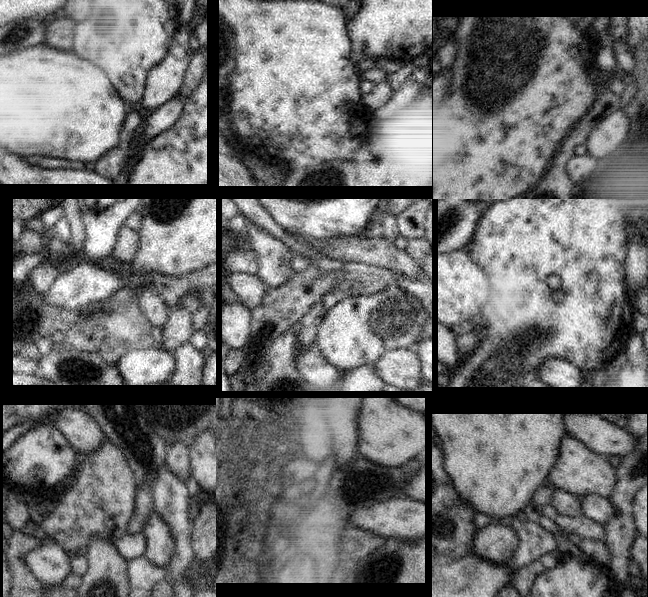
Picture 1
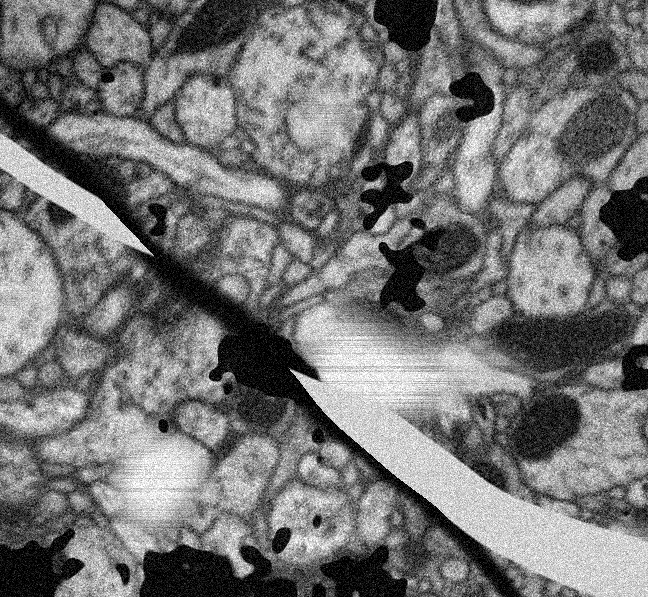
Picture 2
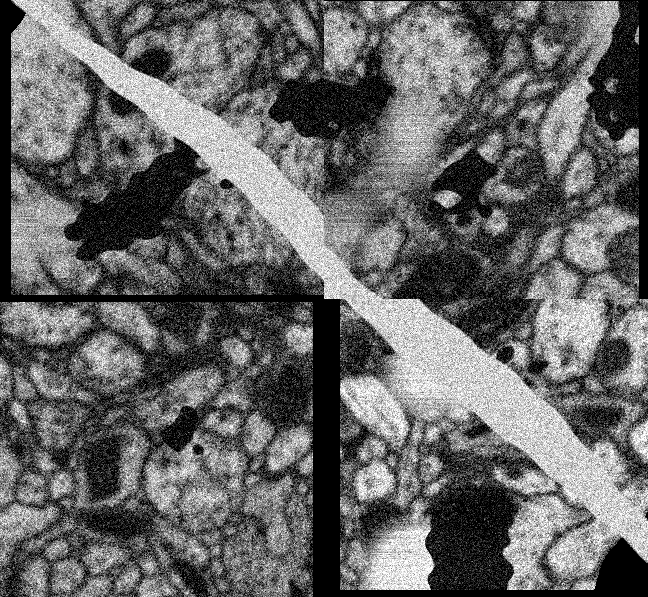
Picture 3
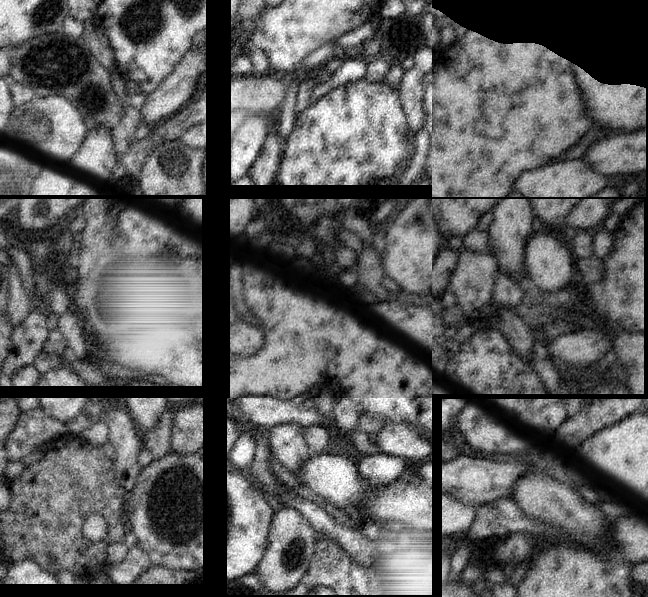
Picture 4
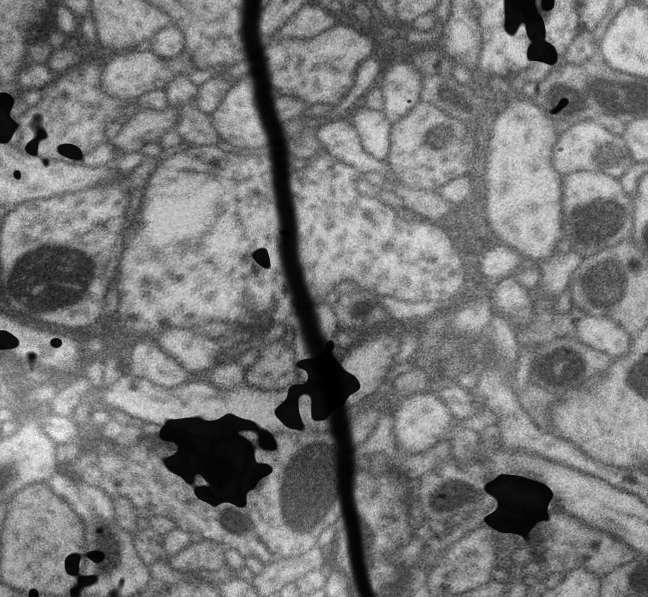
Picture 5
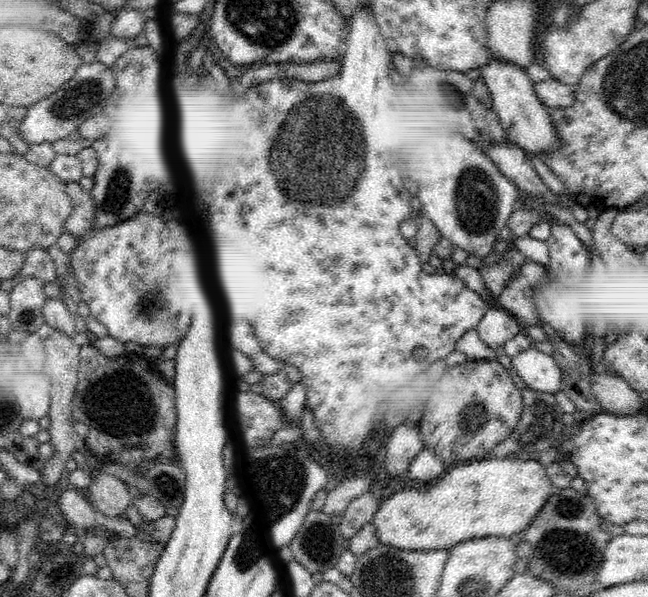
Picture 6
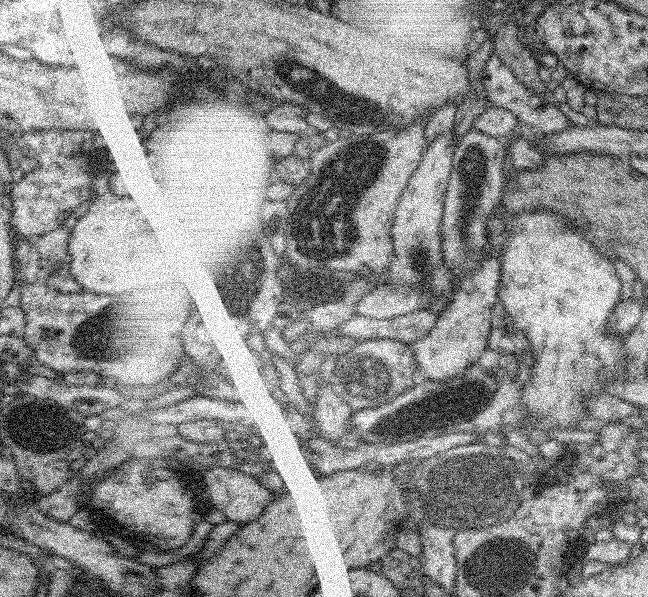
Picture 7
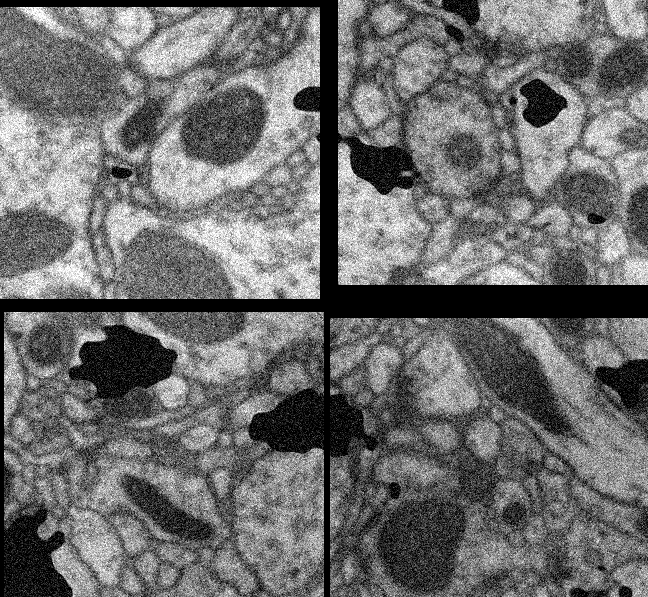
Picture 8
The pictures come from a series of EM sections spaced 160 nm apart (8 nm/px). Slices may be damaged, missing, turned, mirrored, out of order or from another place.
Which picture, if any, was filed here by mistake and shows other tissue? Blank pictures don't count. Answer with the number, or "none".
7

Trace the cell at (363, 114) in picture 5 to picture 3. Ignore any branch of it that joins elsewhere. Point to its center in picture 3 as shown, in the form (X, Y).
(447, 198)

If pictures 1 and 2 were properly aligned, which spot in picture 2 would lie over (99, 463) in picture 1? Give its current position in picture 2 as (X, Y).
(243, 472)

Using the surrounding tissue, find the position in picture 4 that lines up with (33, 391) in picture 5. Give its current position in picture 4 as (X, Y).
(482, 547)

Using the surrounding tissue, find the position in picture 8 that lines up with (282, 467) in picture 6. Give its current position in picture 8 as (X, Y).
(493, 344)

